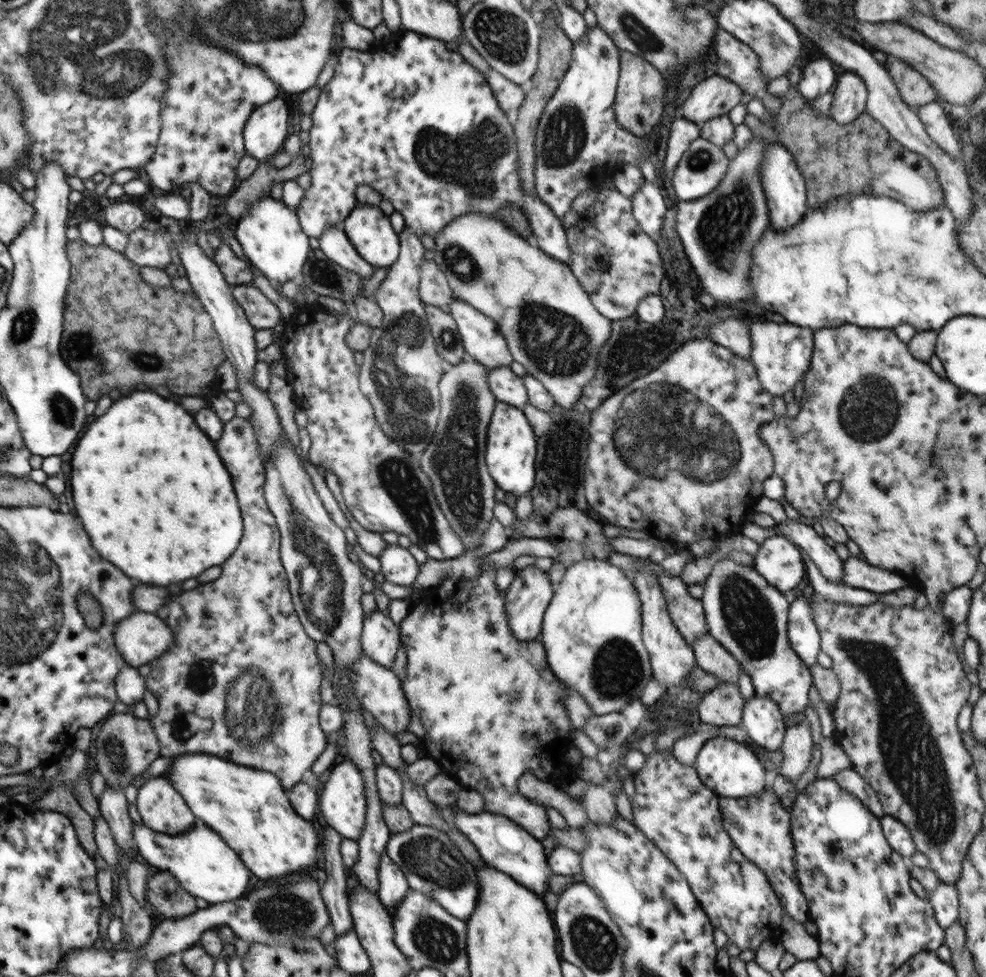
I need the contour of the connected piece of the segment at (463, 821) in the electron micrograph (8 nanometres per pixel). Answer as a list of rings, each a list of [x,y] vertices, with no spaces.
[[[456,807],[454,811],[455,828],[465,834],[466,838],[474,844],[486,865],[507,874],[539,896],[543,897],[547,891],[550,891],[548,886],[550,876],[547,877],[544,873],[544,868],[548,865],[548,857],[544,853],[540,839],[528,834],[527,830],[499,814],[486,811],[480,814],[468,814]]]

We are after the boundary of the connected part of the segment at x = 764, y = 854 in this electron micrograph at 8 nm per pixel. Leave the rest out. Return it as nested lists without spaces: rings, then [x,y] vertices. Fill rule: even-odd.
[[[772,788],[754,796],[723,798],[719,801],[723,825],[736,848],[767,876],[781,907],[790,918],[804,924],[809,920],[809,902],[800,888],[795,867],[795,846],[792,838],[791,811],[780,803]]]

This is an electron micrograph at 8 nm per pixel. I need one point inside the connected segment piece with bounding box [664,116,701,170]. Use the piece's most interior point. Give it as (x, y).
(683, 132)

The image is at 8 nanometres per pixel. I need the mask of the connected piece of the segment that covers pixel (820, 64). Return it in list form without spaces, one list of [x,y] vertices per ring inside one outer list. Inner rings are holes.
[[[822,57],[803,68],[797,92],[810,104],[810,100],[816,100],[819,96],[832,91],[836,82],[836,72],[832,62]]]

